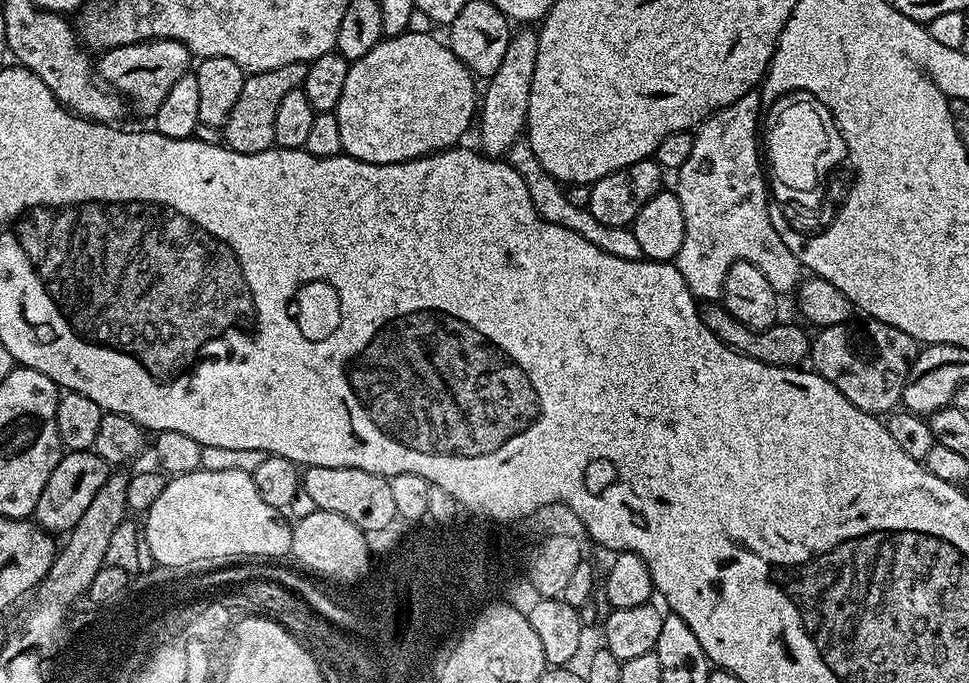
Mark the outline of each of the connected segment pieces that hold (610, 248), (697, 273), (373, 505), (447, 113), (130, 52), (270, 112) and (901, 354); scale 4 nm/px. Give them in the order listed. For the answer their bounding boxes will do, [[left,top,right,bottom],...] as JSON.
[[510,140,644,260],[674,90,802,302],[302,466,398,534],[336,31,478,164],[94,40,190,118],[222,64,308,154],[810,318,918,414]]

